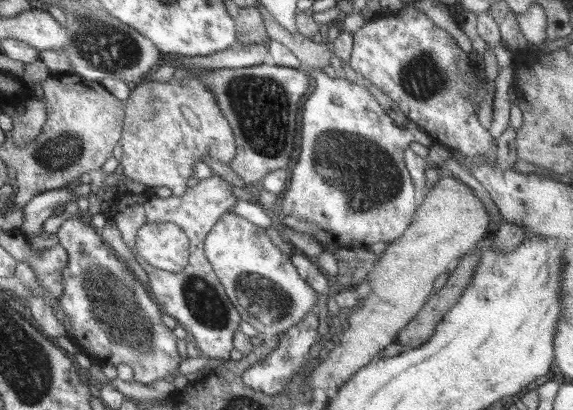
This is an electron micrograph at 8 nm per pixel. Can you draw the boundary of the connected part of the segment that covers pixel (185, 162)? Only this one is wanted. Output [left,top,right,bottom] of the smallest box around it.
[118,71,236,197]

